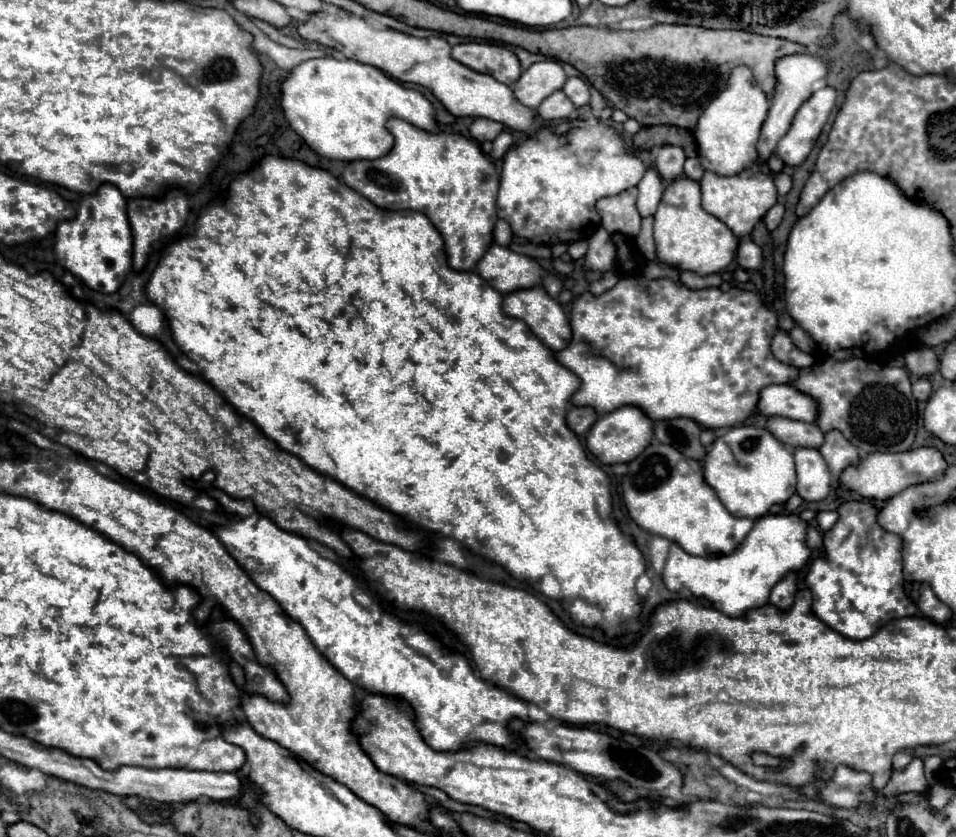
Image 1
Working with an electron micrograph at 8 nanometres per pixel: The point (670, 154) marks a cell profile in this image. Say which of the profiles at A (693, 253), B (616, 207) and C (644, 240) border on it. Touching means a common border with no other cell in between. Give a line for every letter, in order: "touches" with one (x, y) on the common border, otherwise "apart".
A: touches (675, 178)
B: apart
C: apart

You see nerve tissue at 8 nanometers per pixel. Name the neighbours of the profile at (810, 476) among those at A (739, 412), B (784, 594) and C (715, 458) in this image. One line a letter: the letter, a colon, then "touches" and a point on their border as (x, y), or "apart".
A: apart
B: apart
C: touches (795, 470)

